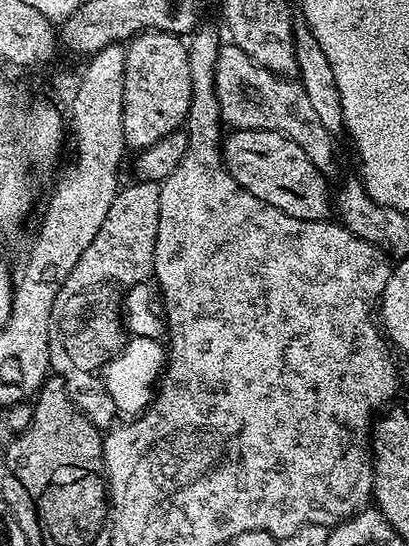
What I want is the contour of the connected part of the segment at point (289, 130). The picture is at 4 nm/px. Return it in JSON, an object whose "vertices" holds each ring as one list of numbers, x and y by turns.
{"vertices":[[231,44,220,47,220,55,216,61,216,91,220,116,225,123,229,122,232,130,273,130,298,144,306,156,324,173,325,178,336,180,341,177,340,166,336,163,336,146,334,136,318,120,306,92,299,81,288,76,281,76,262,68,242,48]]}

